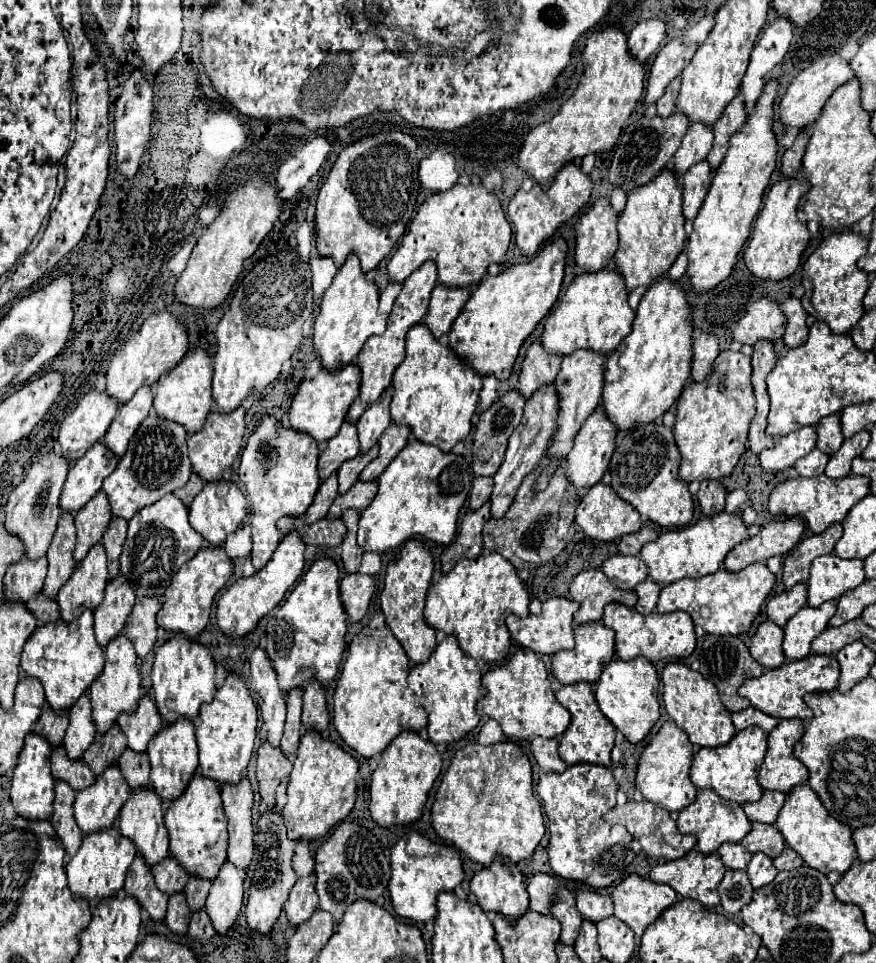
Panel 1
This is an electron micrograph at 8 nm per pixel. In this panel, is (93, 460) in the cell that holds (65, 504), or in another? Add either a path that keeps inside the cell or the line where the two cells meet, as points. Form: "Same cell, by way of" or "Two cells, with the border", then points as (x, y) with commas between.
Same cell, by way of (75, 493), (92, 473)

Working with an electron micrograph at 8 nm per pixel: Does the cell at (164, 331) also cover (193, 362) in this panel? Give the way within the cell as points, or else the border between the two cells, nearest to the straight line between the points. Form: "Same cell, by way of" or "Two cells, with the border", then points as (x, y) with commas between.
Two cells, with the border (154, 386), (161, 376), (164, 376), (171, 368), (175, 368), (176, 363), (179, 363), (189, 350)

